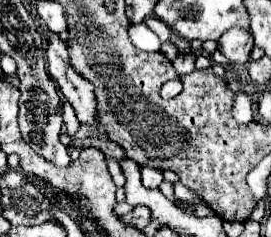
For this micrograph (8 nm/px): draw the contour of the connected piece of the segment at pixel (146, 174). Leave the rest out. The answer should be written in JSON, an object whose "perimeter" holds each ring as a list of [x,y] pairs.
{"perimeter":[[[141,167],[141,177],[143,177],[143,185],[145,187],[159,187],[163,183],[163,173],[159,169],[151,169],[151,167]]]}

